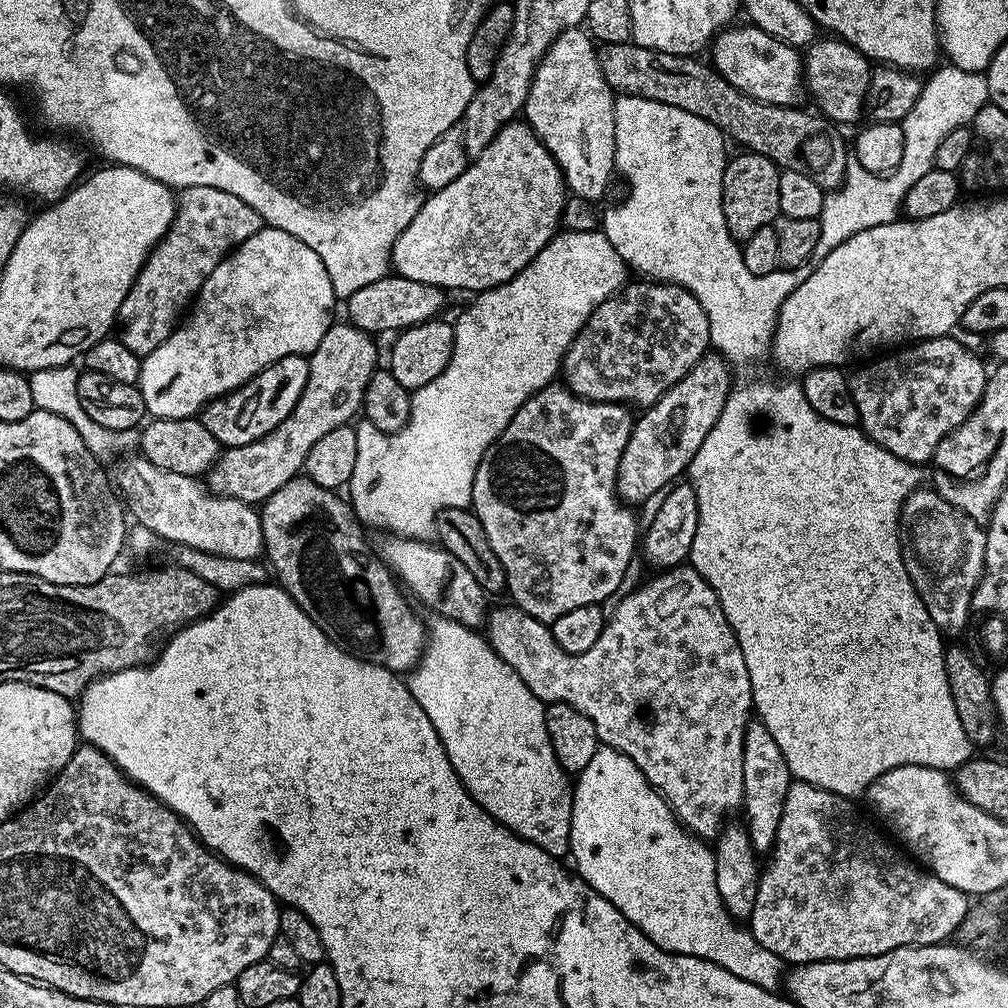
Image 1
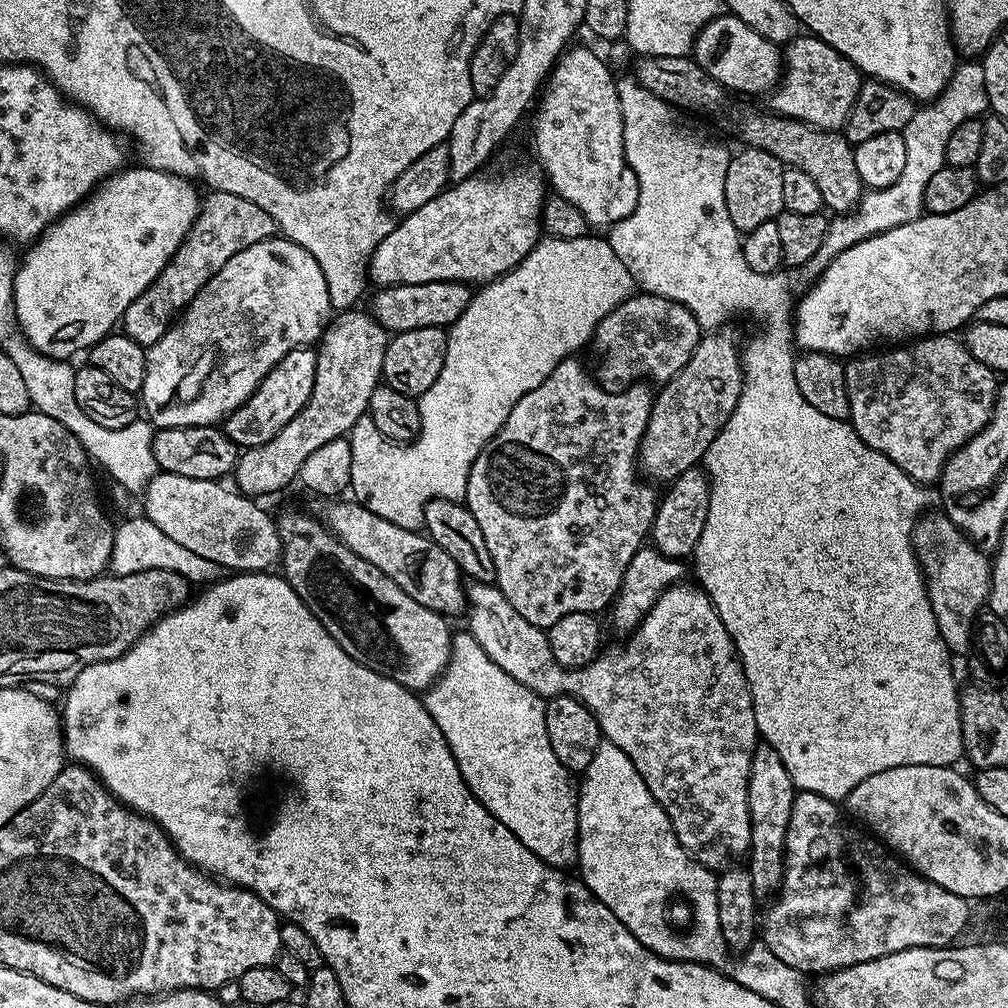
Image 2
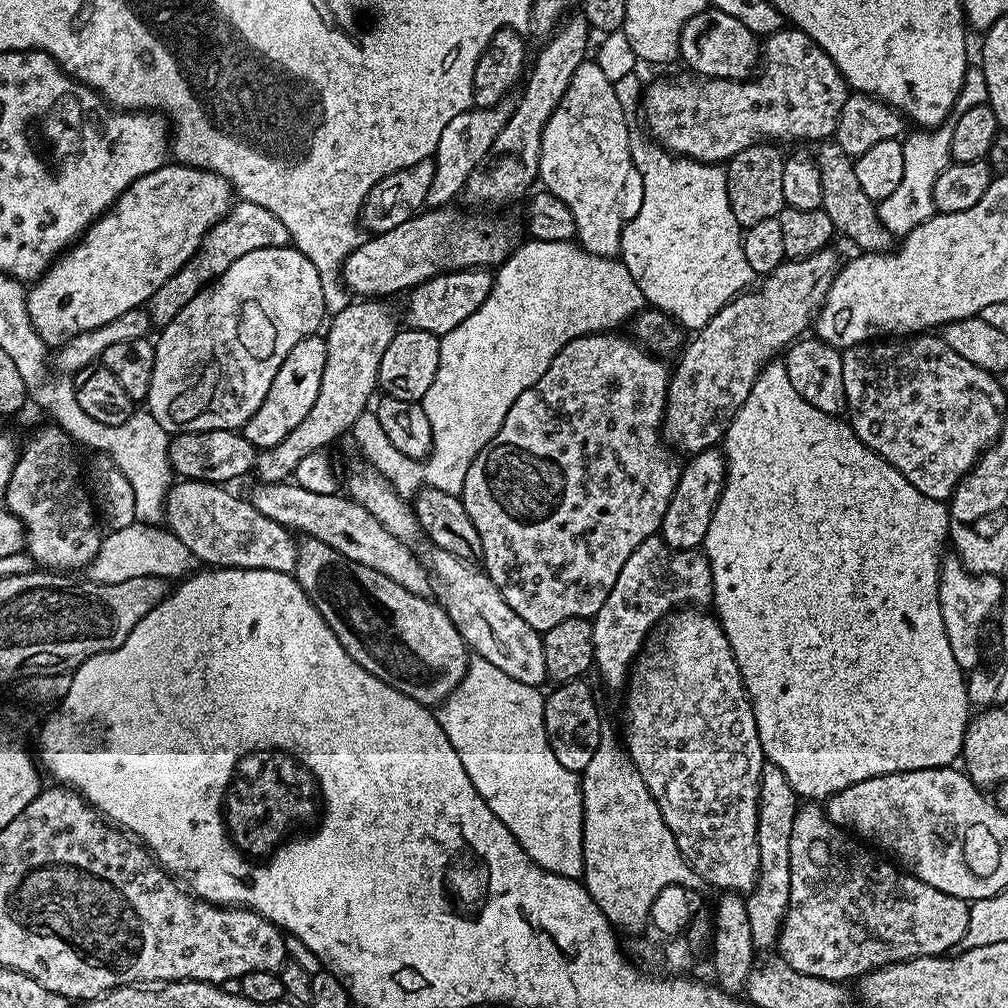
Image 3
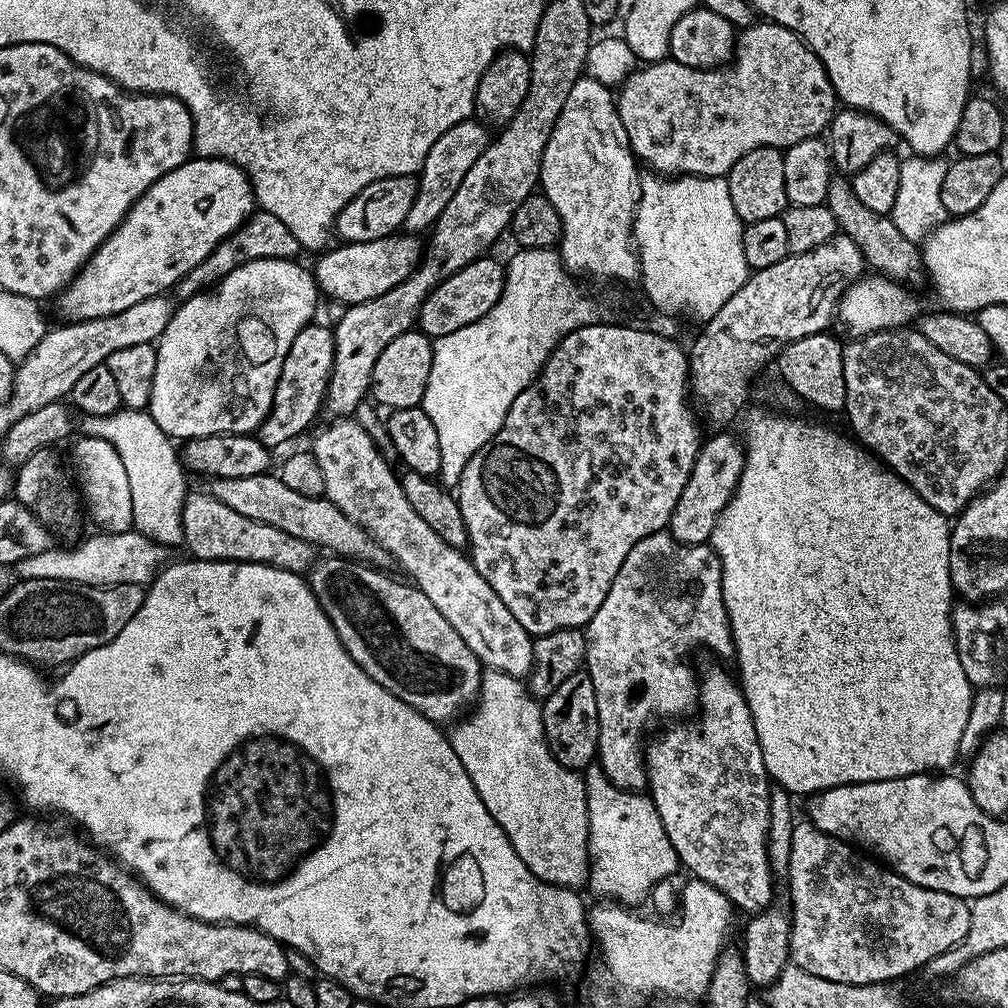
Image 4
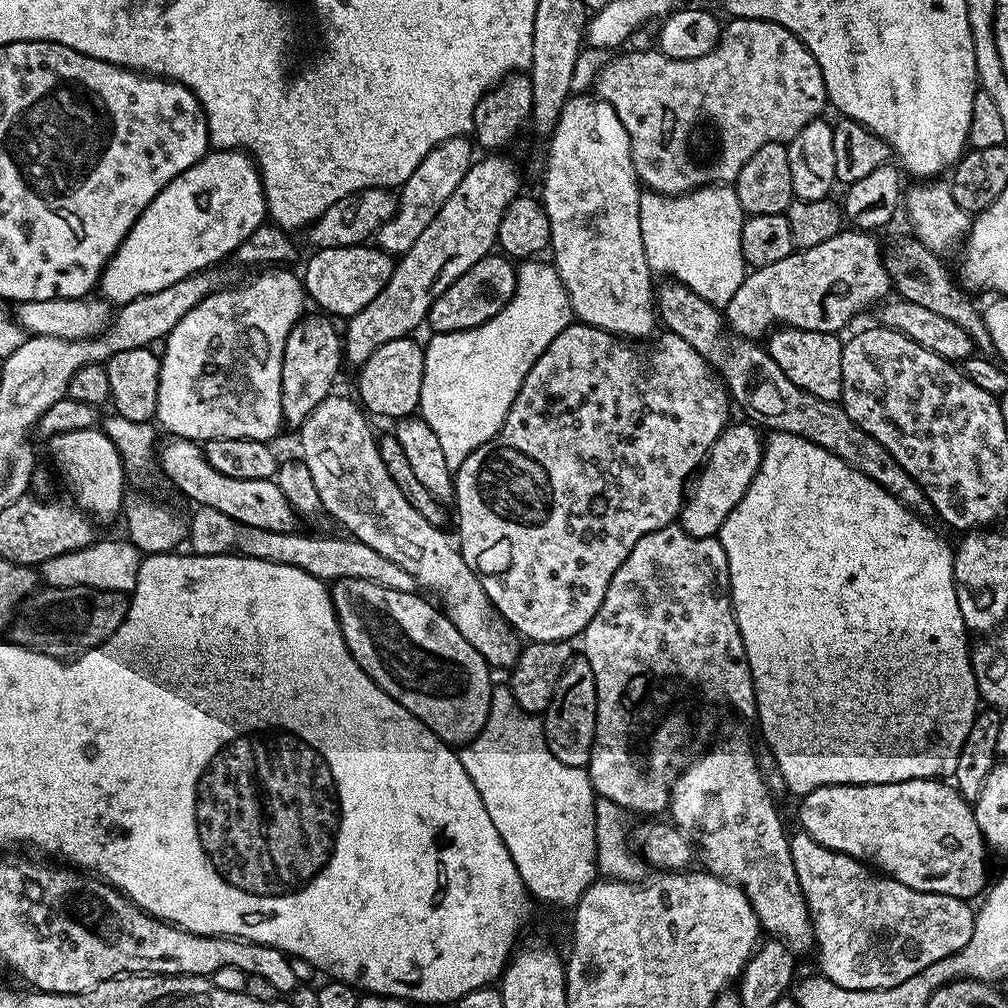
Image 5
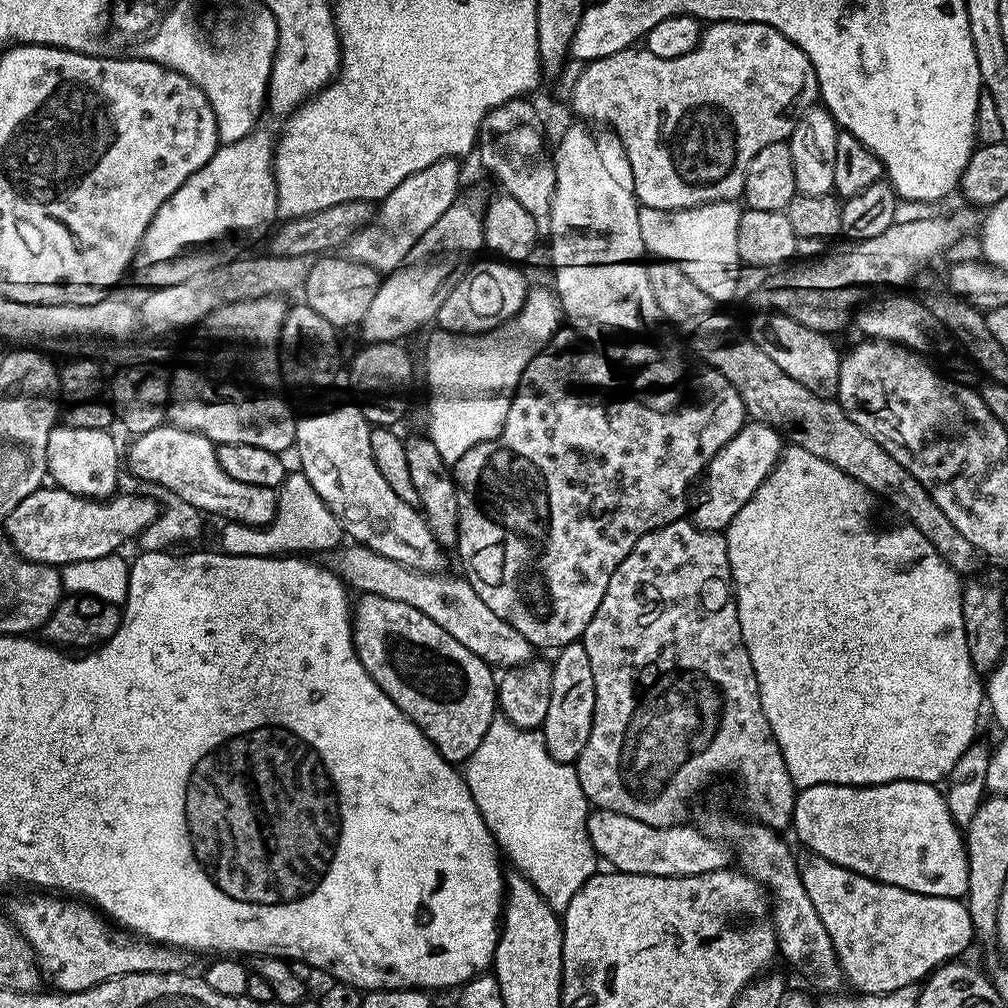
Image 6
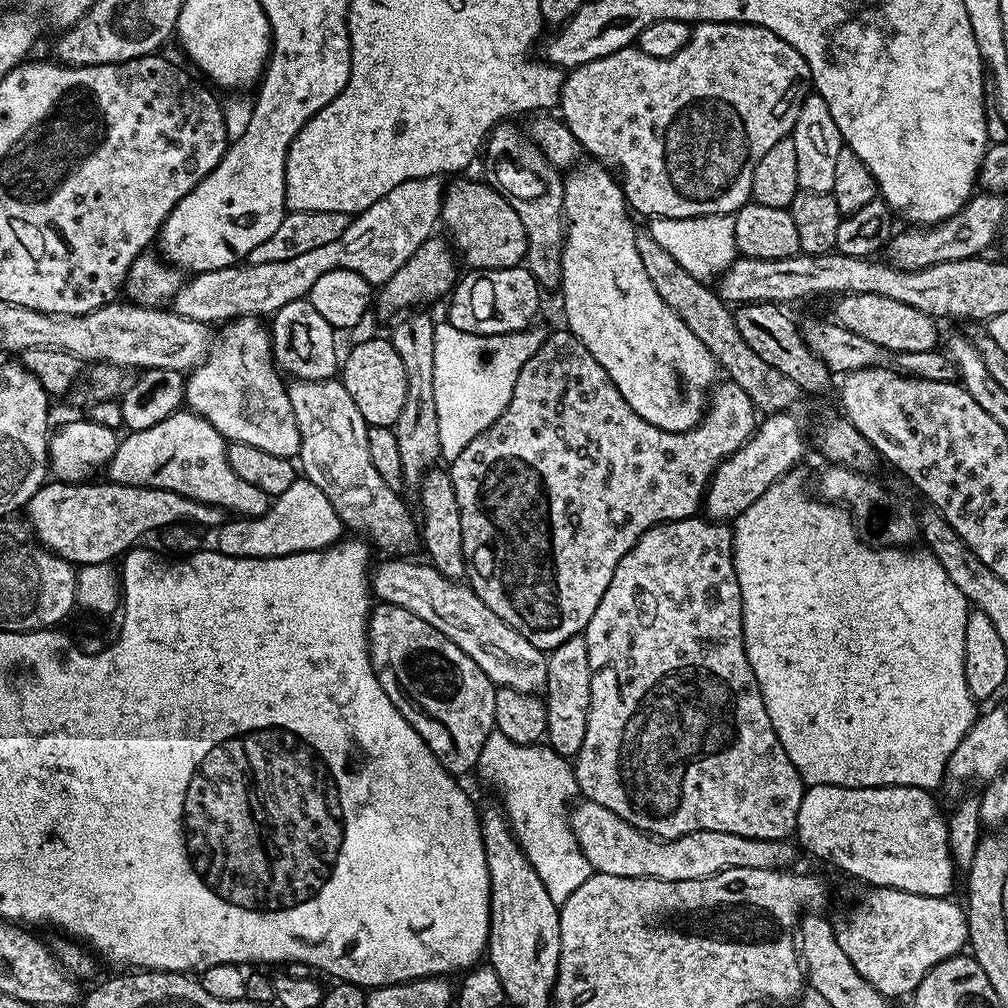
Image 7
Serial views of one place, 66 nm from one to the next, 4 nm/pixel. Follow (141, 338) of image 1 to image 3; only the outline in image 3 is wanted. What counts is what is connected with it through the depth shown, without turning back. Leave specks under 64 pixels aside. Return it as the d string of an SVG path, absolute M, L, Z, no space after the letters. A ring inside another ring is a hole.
M237 199L224 215L224 219L219 220L206 233L200 248L185 262L182 270L178 270L170 279L162 282L162 286L158 286L158 290L146 305L149 321L156 326L169 324L178 314L178 310L182 310L182 306L190 302L190 298L194 298L204 287L213 283L217 276L222 275L230 262L238 262L242 254L250 254L250 250L262 250L270 246L286 248L289 244L290 237L286 226L282 226L282 222L278 222L278 218L274 218L274 214L266 210L266 206Z

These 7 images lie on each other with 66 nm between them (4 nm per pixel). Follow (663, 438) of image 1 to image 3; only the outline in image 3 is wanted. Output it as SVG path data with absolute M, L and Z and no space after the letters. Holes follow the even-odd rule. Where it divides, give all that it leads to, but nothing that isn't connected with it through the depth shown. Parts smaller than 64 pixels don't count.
M832 250L810 254L810 258L801 260L785 259L783 264L779 264L761 279L764 281L760 288L753 287L735 296L726 306L722 306L722 310L718 310L716 316L710 318L710 322L706 322L706 326L698 329L693 340L691 337L683 345L678 356L680 361L676 368L674 364L668 377L668 401L664 407L662 429L665 441L677 453L705 452L707 448L715 448L723 441L730 422L738 414L742 402L746 402L754 382L760 377L761 368L773 358L779 357L786 346L801 339L807 333L804 332L807 328L809 331L816 315L823 308L826 294L841 267L842 260Z

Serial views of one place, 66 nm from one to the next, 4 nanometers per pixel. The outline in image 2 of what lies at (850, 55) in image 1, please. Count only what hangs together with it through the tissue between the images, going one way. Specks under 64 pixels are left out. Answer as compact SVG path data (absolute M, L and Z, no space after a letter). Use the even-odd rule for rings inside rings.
M811 34L795 36L783 49L784 71L771 93L771 111L777 116L789 116L815 128L843 129L852 113L862 74L834 46Z

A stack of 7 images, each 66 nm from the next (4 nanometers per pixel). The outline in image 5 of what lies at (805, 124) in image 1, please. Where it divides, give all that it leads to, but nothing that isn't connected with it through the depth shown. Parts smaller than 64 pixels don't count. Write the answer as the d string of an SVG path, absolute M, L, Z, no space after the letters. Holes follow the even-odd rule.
M913 238L894 241L889 248L887 245L883 249L882 255L888 277L892 280L892 287L899 299L914 302L942 318L950 318L950 322L958 322L958 326L962 326L962 330L970 334L973 345L981 353L988 354L993 351L990 330L986 330L983 311L979 307L976 309L976 304L972 301L975 299L957 284L953 275L951 278L947 266L943 264L944 260L939 255L932 253L922 242Z

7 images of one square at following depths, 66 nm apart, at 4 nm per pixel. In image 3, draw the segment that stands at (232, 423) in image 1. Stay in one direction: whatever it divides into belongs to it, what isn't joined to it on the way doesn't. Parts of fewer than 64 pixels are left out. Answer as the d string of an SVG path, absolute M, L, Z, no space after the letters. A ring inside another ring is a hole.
M313 334L304 336L286 354L286 362L274 374L274 382L270 382L270 391L266 398L262 398L262 406L254 410L254 414L243 426L244 437L256 447L257 450L273 448L310 414L310 406L318 398L318 386L322 386L322 370L326 370L326 342L324 336Z

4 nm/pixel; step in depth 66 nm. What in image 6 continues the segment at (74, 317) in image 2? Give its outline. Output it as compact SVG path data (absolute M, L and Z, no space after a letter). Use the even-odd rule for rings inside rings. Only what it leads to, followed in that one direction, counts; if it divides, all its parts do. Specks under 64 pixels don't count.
M257 126L238 142L221 144L214 158L210 158L202 170L190 174L190 178L186 178L186 182L182 182L182 186L158 206L158 214L154 214L150 226L146 226L134 259L134 272L136 270L136 276L145 284L145 289L174 286L174 282L186 282L186 278L194 278L194 274L202 274L202 270L230 263L245 251L244 243L251 236L258 235L272 219L277 219L276 179L272 173L276 137L275 131Z

